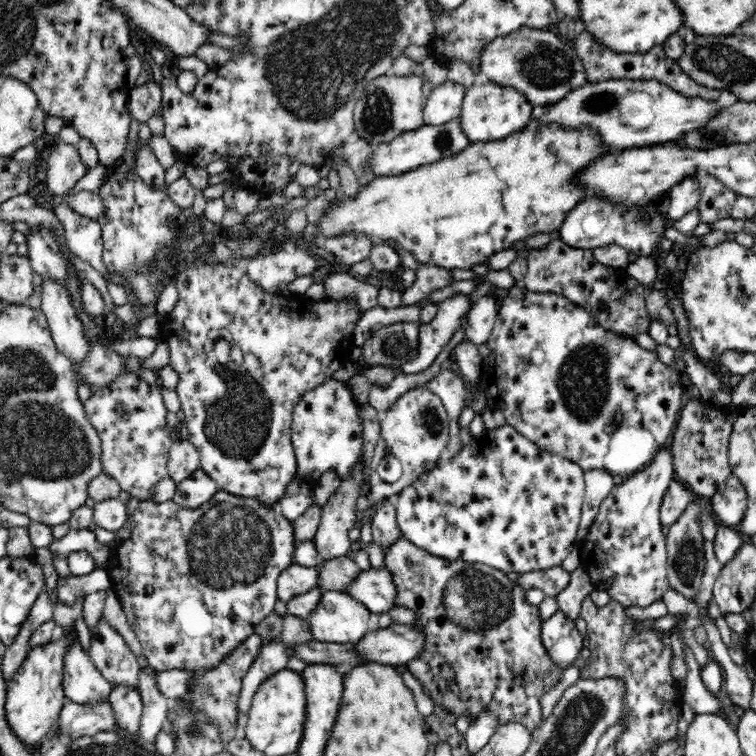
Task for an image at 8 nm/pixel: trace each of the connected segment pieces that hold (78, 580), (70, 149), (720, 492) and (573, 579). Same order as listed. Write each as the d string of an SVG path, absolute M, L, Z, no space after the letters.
M97 572L90 575L60 576L57 580L57 597L61 604L74 603L76 596L90 594L96 590L111 588L108 574Z
M62 142L51 148L47 168L47 184L54 195L71 192L76 182L89 170L76 146Z
M731 474L708 500L708 504L716 521L727 527L738 524L745 511L746 491L736 476Z
M582 568L570 572L570 582L568 582L566 590L562 590L562 592L556 596L559 610L564 611L568 617L575 620L580 616L582 604L593 589L594 585L588 573L582 571Z

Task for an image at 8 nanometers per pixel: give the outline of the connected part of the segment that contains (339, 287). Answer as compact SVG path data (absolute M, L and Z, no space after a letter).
M333 272L323 283L326 287L326 299L355 299L360 314L378 305L378 287L370 285L365 279L356 279L349 272Z

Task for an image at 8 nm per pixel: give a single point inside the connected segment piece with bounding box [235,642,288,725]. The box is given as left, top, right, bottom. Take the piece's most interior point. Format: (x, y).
(272, 658)

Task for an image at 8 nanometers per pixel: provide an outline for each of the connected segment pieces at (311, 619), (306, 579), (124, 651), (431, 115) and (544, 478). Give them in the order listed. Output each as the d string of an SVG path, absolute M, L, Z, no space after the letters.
M325 589L318 606L306 619L317 641L348 644L360 640L368 632L370 613L344 591Z
M298 564L290 566L277 578L277 599L287 604L295 596L304 594L317 584L316 568L304 568Z
M103 616L94 626L89 626L89 653L98 671L114 686L116 683L137 684L136 654Z
M450 80L434 88L424 108L426 125L440 125L459 118L467 88Z
M506 424L491 431L486 431L479 437L473 437L473 440L468 445L460 448L454 456L450 456L450 454L442 455L438 462L434 464L434 468L422 472L422 476L418 476L418 480L414 480L414 483L406 486L402 492L393 497L392 503L396 511L397 526L401 530L402 536L432 555L448 560L461 559L466 563L484 564L507 575L510 572L518 575L524 574L524 572L545 572L550 568L562 566L573 548L578 546L577 537L579 536L581 510L585 496L584 474L584 468L581 468L572 460L567 460L562 456L557 456L554 452L549 452L537 446L516 428Z

